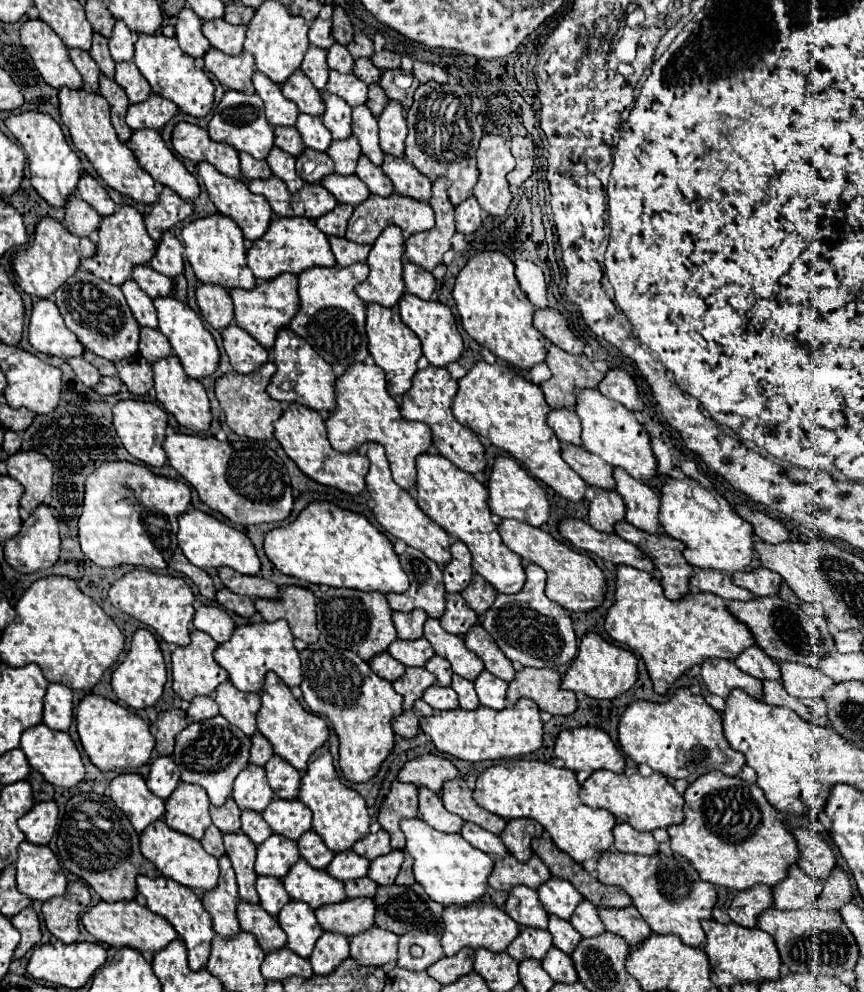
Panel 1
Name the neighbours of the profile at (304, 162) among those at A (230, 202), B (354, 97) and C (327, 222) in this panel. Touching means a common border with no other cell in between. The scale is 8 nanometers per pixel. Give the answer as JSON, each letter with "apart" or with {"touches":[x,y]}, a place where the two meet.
{"A":"apart","B":"apart","C":"apart"}

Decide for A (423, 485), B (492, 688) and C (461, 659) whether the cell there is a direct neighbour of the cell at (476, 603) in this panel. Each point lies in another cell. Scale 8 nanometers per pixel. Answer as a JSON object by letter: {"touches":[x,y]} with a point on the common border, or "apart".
{"A":{"touches":[487,580]},"B":"apart","C":"apart"}

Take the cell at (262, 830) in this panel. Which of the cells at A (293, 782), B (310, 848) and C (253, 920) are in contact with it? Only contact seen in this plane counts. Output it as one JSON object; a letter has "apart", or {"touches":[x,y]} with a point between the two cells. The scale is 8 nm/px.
{"A":"apart","B":"apart","C":"apart"}

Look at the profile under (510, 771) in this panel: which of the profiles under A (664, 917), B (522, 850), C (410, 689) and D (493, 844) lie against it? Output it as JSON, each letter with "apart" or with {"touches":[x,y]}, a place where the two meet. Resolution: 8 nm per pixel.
{"A":{"touches":[603,851]},"B":{"touches":[531,819]},"C":"apart","D":"apart"}

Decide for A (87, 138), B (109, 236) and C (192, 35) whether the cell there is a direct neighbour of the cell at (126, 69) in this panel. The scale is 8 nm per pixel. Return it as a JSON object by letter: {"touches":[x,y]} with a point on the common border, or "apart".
{"A":"apart","B":"apart","C":"apart"}

